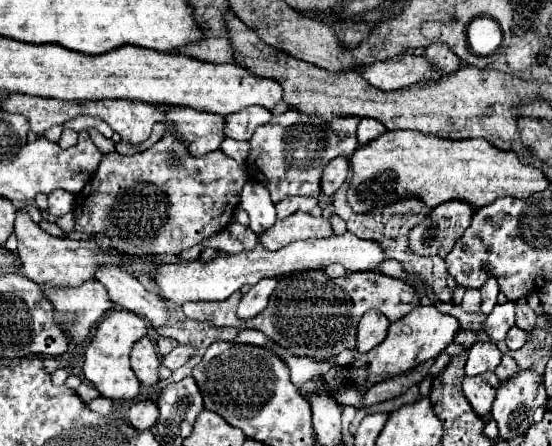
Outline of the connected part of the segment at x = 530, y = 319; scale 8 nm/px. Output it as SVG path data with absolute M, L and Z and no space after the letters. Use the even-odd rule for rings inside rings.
M520 298L520 300L518 300L518 308L516 308L516 326L522 328L522 330L528 334L528 338L530 338L530 334L536 330L536 314L534 314L532 308L528 308L526 298Z

